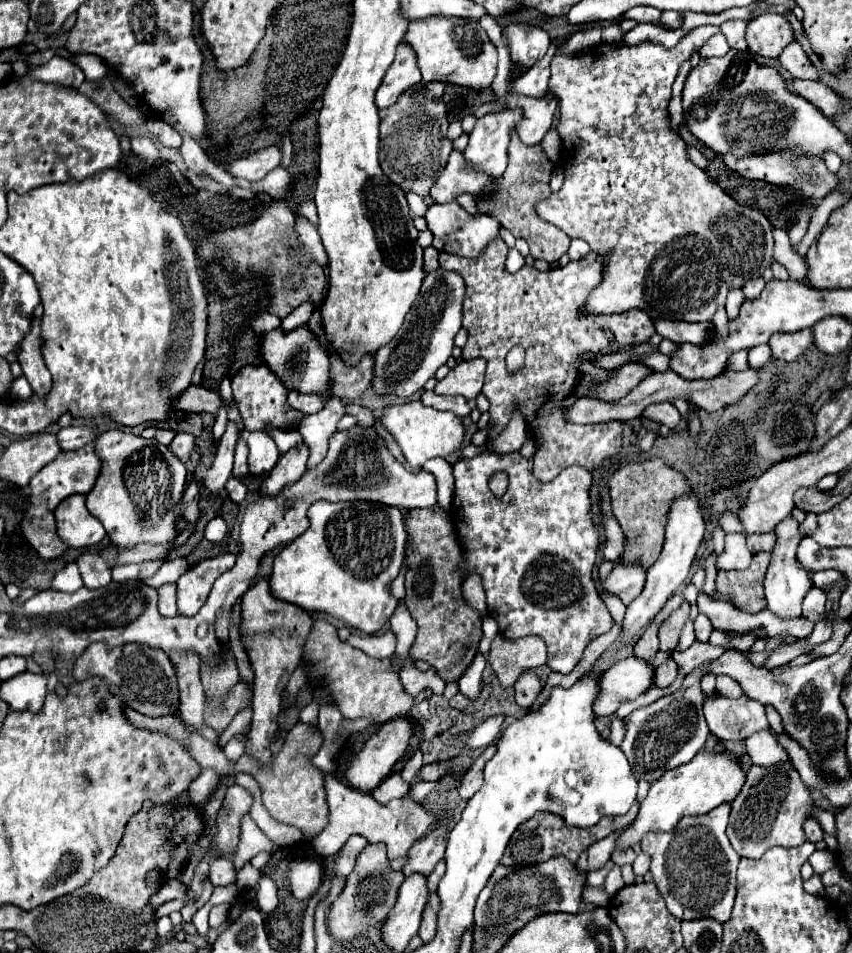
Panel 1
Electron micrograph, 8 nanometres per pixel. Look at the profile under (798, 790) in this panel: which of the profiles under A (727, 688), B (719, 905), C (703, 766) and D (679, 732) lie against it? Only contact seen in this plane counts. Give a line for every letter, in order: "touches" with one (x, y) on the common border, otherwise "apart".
A: apart
B: touches (728, 837)
C: touches (742, 787)
D: apart

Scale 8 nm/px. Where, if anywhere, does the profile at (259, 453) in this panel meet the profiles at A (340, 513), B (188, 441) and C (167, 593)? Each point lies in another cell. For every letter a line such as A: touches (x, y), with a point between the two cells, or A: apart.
A: apart
B: apart
C: apart

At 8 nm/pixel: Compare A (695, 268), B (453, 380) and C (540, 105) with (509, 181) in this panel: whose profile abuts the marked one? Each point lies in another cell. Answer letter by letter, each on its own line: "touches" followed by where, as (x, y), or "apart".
A: touches (547, 220)
B: apart
C: touches (524, 142)

